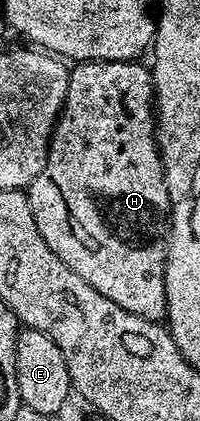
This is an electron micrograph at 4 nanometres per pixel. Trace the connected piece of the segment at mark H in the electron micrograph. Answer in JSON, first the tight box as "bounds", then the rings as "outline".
{"bounds":[25,61,171,322],"outline":[[[84,61],[70,70],[69,87],[65,91],[63,110],[55,121],[55,129],[51,132],[51,142],[47,148],[45,167],[32,179],[25,192],[29,199],[29,207],[33,211],[33,223],[37,223],[37,231],[41,231],[41,239],[49,243],[53,255],[65,263],[93,291],[105,295],[105,299],[113,299],[117,307],[129,311],[133,315],[141,315],[146,321],[162,322],[167,315],[165,303],[165,263],[167,262],[167,234],[171,220],[171,190],[165,183],[163,160],[159,154],[159,143],[155,140],[155,114],[153,112],[153,90],[151,88],[151,70],[146,64],[133,61]]]}

